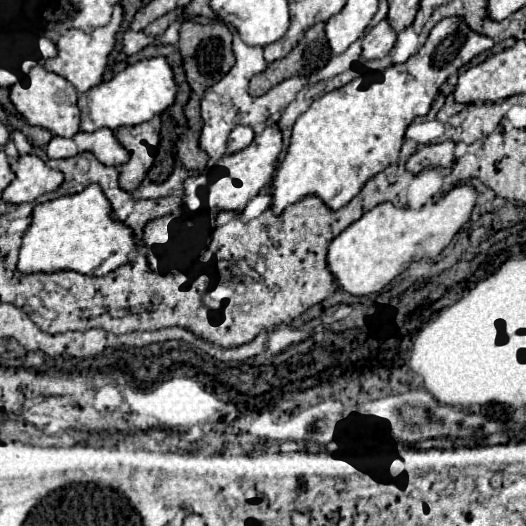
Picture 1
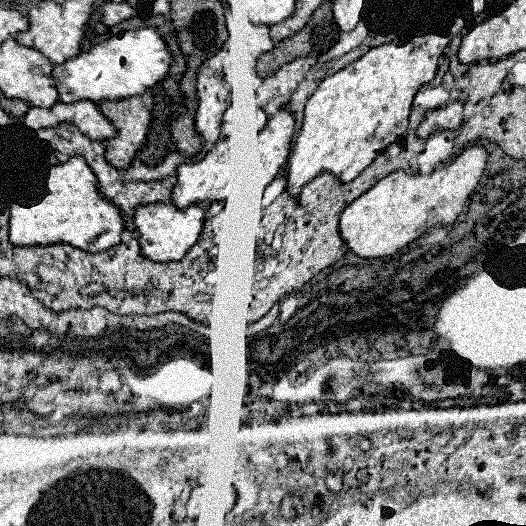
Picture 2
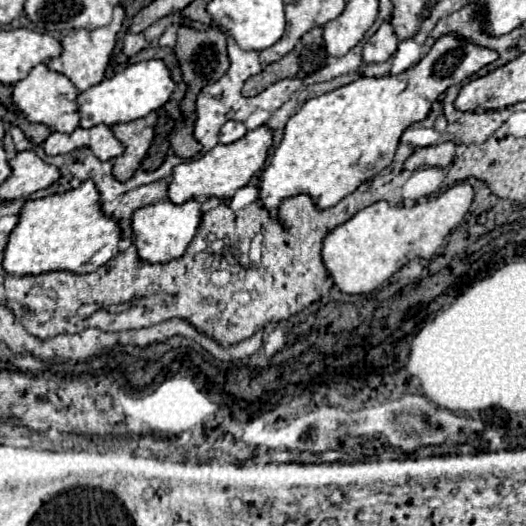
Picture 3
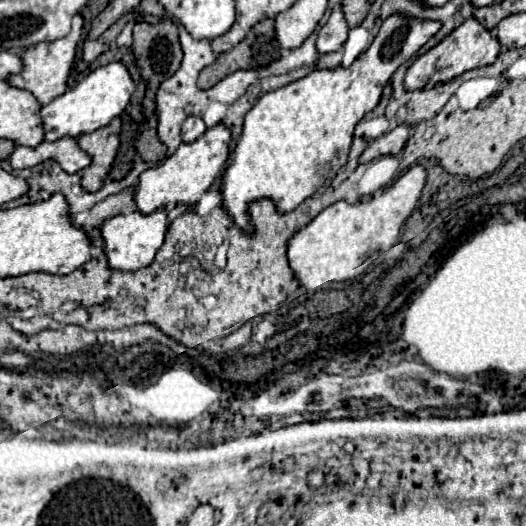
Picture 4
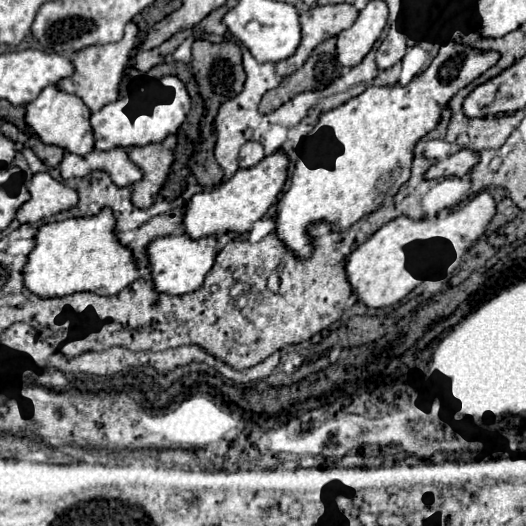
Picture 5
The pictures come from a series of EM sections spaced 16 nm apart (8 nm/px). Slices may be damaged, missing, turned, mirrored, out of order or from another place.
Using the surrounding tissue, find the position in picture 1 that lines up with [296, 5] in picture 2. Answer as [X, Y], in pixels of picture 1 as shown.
[290, 25]

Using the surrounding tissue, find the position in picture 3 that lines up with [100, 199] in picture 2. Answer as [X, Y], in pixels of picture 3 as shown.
[103, 215]

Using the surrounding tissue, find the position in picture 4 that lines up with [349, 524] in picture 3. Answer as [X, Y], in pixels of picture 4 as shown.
[363, 471]

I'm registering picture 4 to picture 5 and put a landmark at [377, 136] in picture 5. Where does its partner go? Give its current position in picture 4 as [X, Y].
[318, 121]

